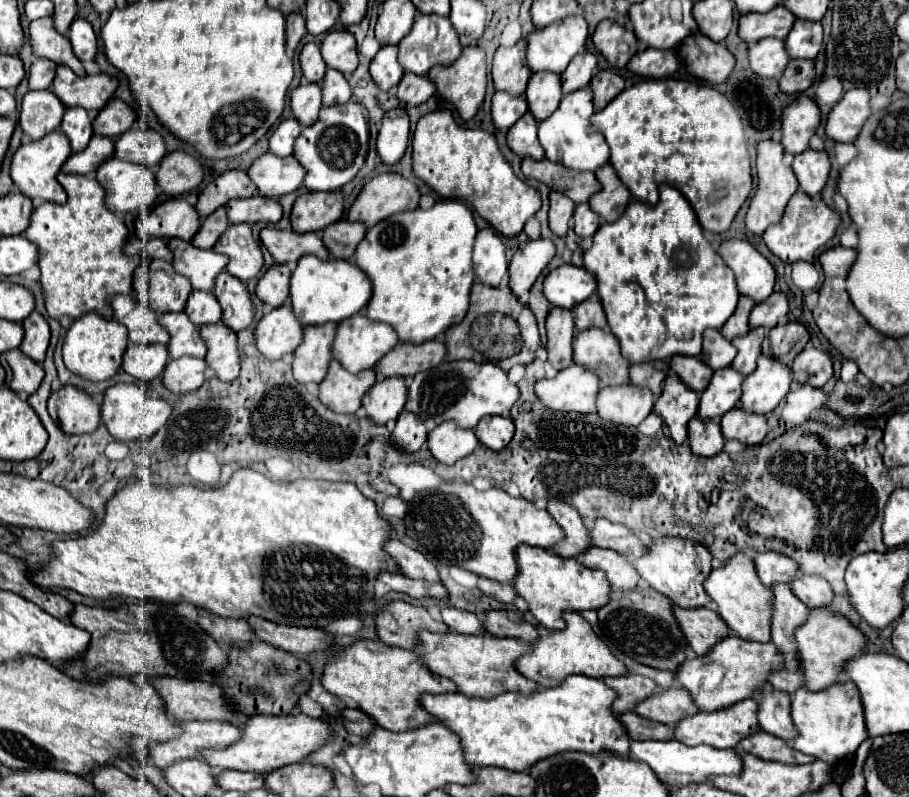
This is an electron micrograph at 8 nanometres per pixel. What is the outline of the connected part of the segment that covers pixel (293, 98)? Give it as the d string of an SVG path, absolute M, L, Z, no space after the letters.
M304 84L294 88L290 94L290 108L302 126L314 124L322 108L322 88L318 84Z

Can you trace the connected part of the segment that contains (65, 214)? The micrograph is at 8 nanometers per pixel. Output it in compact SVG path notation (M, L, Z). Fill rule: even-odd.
M58 174L58 182L68 192L66 204L42 202L34 208L26 238L38 246L38 266L42 272L40 284L46 298L46 310L52 318L72 316L80 318L96 310L106 320L114 316L108 306L112 294L134 292L134 272L140 266L140 256L126 256L122 252L128 228L104 204L104 190L92 176Z

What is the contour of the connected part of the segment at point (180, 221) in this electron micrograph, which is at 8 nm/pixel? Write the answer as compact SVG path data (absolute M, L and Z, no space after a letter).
M170 198L146 216L146 228L156 238L182 238L190 242L200 228L200 216L186 198Z

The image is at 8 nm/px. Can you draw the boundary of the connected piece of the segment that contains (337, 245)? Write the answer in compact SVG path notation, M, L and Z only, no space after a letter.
M338 220L324 228L324 244L330 250L332 256L352 260L356 246L362 242L366 236L366 226L362 222L348 222L348 220Z

